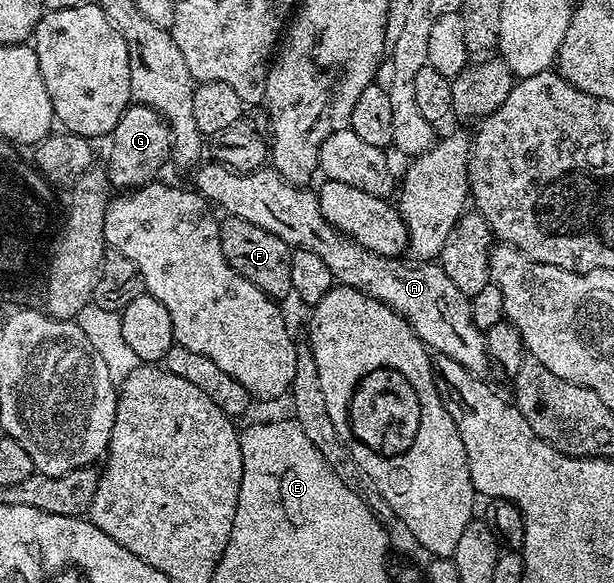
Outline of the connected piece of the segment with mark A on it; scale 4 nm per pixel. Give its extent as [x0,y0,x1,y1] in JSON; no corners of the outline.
[194,161,490,377]

